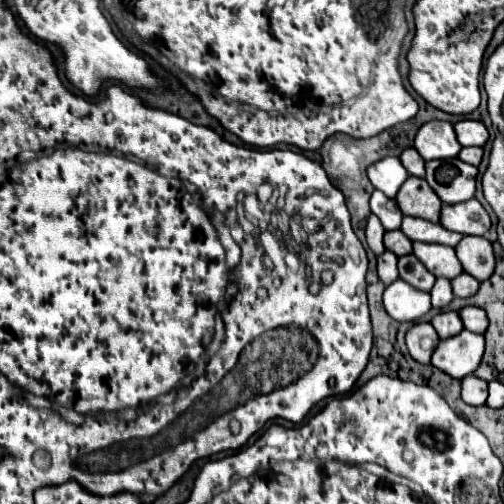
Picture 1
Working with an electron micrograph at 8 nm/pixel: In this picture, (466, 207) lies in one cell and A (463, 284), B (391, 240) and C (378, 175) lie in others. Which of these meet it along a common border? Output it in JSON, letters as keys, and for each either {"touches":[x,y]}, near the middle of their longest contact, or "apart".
{"A":"apart","B":"apart","C":"apart"}

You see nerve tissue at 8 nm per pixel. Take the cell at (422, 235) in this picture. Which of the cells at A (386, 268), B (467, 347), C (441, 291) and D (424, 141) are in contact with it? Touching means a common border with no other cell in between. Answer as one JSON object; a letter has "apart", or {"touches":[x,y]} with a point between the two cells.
{"A":"apart","B":"apart","C":"apart","D":"apart"}

